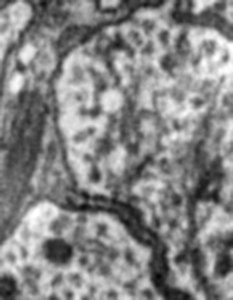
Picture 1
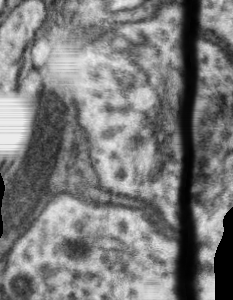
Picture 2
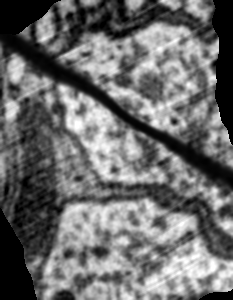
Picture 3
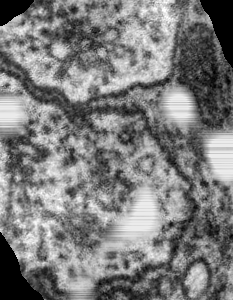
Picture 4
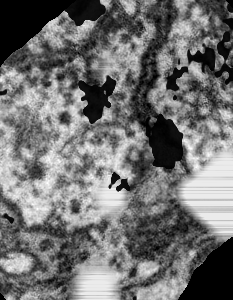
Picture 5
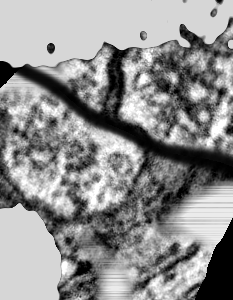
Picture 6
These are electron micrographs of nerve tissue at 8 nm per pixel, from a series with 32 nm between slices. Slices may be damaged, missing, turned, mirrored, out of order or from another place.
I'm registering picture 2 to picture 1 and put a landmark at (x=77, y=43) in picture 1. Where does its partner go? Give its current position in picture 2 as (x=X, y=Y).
(x=86, y=42)

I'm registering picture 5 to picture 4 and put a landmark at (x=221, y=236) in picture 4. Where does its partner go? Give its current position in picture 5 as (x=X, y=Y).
(x=63, y=274)

